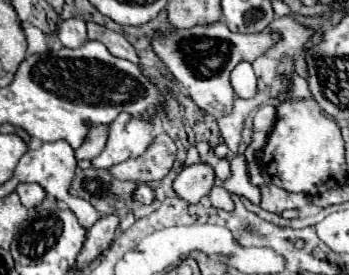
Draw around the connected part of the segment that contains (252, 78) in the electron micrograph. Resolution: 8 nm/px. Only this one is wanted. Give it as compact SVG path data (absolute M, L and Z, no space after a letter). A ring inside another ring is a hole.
M243 61L231 71L231 85L233 85L233 91L235 91L237 97L243 97L243 99L255 97L255 93L257 93L257 75L255 75L251 63Z

